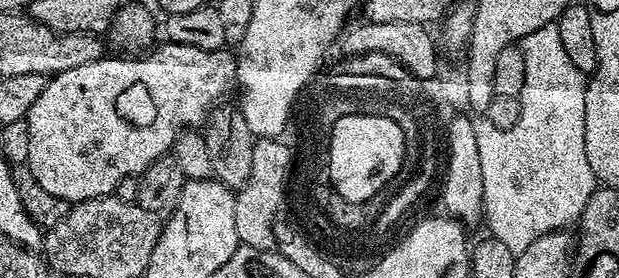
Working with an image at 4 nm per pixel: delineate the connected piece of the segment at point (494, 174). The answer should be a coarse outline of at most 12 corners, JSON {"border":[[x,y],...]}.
{"border":[[558,27],[519,42],[522,115],[476,133],[484,223],[517,255],[598,188],[587,76]]}

